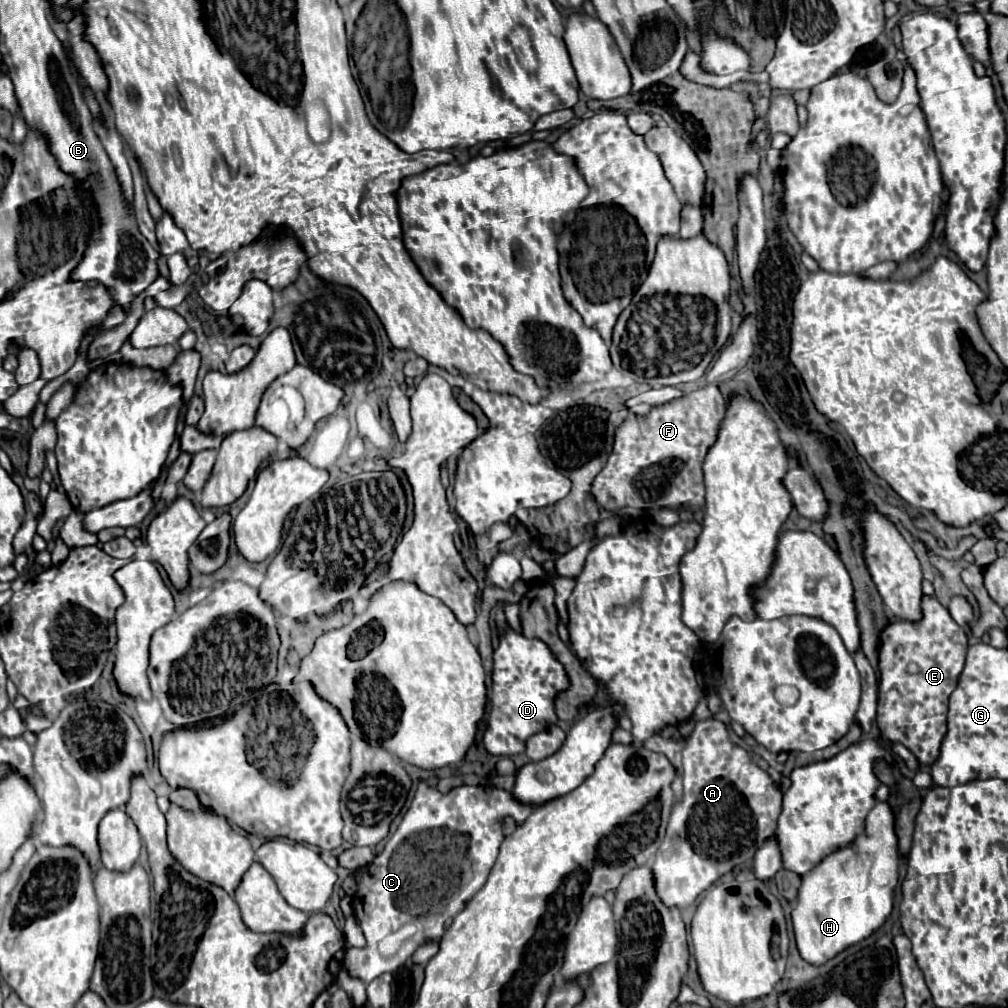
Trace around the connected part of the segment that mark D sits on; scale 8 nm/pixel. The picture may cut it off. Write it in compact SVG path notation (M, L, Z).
M509 630L499 648L493 654L493 686L490 690L490 711L487 719L487 730L483 734L483 744L489 754L495 756L513 756L525 752L525 742L529 736L545 730L547 726L557 724L555 714L555 694L569 686L565 668L555 660L547 644L541 640L525 638Z

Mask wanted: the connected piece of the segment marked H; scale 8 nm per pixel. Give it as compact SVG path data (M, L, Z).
M877 802L867 814L865 826L867 830L849 846L835 850L817 868L803 874L791 918L797 948L811 964L823 964L847 946L871 936L893 910L893 888L899 880L899 846L891 806Z

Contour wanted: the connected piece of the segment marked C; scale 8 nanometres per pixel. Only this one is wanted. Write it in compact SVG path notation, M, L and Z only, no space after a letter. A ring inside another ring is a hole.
M421 780L395 834L385 842L385 848L373 862L355 874L357 890L353 894L353 914L365 932L367 946L345 952L343 966L347 974L369 984L383 972L395 972L427 942L425 934L429 924L431 940L439 940L445 920L453 918L467 898L483 888L495 864L499 844L503 842L503 818L513 816L523 824L529 814L531 806L515 802L507 790L493 786L457 786L441 794ZM405 924L413 924L415 934L405 938L395 952L383 954L381 942Z

